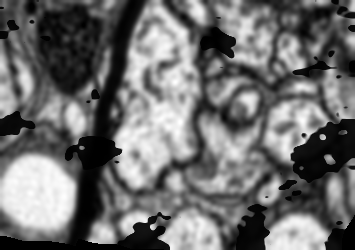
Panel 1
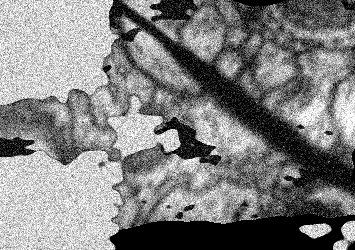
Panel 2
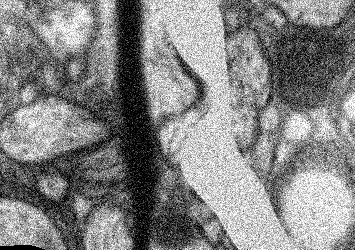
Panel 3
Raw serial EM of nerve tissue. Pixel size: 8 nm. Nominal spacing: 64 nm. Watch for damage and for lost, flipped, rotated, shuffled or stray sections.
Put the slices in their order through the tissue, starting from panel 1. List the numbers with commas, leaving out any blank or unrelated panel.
1, 3, 2

